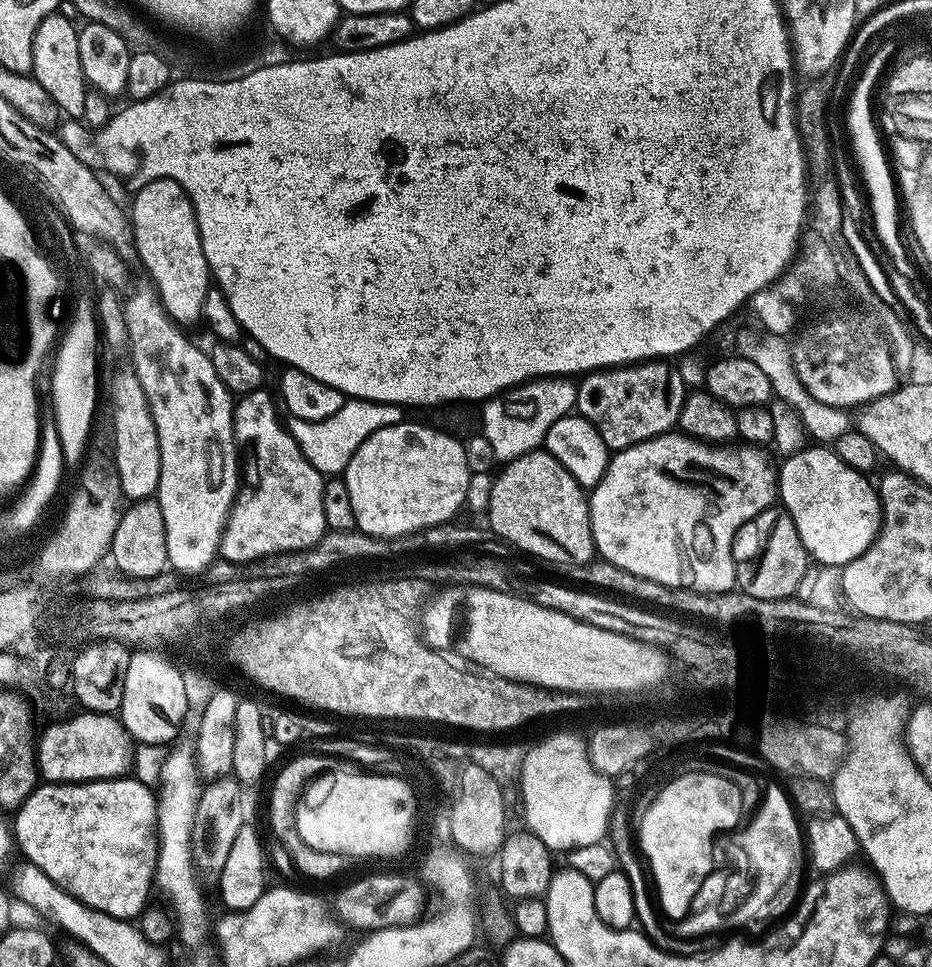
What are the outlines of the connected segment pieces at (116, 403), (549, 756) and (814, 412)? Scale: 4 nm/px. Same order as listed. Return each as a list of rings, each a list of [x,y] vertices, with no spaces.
[[[135,371],[120,373],[112,384],[112,440],[116,443],[116,471],[121,493],[129,501],[146,500],[157,495],[160,486],[160,447],[158,430],[146,394]]]
[[[560,732],[546,737],[532,749],[529,747],[520,764],[519,782],[527,831],[553,853],[567,854],[573,848],[601,843],[609,835],[608,823],[614,807],[613,781],[594,770],[583,739]]]
[[[759,327],[756,328],[744,328],[737,334],[735,351],[739,355],[746,357],[750,362],[754,362],[754,366],[760,367],[762,374],[766,374],[766,378],[770,378],[773,397],[777,401],[780,399],[786,407],[793,408],[796,411],[796,416],[800,419],[801,426],[816,439],[813,441],[835,442],[840,436],[850,431],[850,424],[848,424],[849,413],[847,411],[837,411],[837,409],[831,408],[828,404],[818,402],[818,398],[814,398],[802,386],[802,382],[794,370],[789,341],[785,337],[775,336],[773,332],[765,332]]]

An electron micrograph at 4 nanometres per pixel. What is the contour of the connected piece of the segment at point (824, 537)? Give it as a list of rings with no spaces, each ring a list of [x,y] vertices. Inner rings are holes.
[[[812,447],[816,448],[804,448],[786,457],[784,465],[778,468],[778,500],[783,511],[794,518],[794,526],[798,526],[802,546],[806,546],[809,557],[820,566],[843,566],[865,552],[880,529],[880,493],[865,473],[846,466],[831,447]]]

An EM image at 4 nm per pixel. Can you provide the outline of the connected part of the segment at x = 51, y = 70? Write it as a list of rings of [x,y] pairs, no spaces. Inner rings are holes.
[[[59,14],[42,18],[38,30],[34,34],[32,47],[31,77],[48,95],[49,101],[61,108],[68,118],[80,118],[84,115],[86,98],[90,85],[82,74],[82,57],[78,55],[78,38],[80,33],[77,25]]]

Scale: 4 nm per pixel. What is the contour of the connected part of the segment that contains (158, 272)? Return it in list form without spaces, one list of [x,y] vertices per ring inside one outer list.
[[[150,180],[139,185],[136,197],[132,200],[132,212],[130,210],[131,237],[135,241],[135,253],[139,263],[144,263],[148,270],[150,282],[156,288],[160,301],[164,303],[164,309],[168,315],[181,326],[189,326],[197,319],[203,317],[203,303],[206,302],[206,294],[210,287],[210,273],[206,254],[202,254],[202,238],[198,234],[198,222],[196,221],[196,208],[190,202],[186,190],[178,186],[173,180]]]

